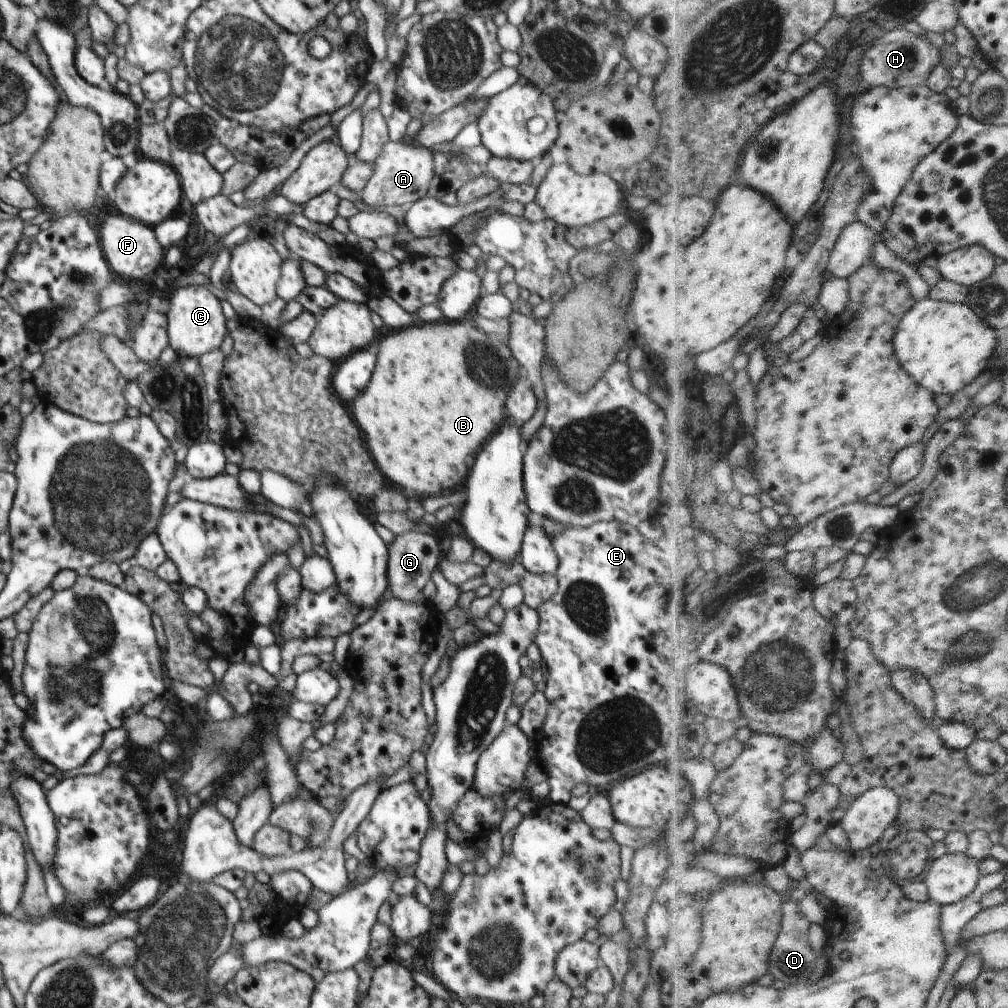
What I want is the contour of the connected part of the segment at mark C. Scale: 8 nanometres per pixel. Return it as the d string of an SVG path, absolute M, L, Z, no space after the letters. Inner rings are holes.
M202 285L178 287L170 298L167 316L169 345L179 358L198 359L213 350L220 349L227 333L227 320L224 317L220 300Z

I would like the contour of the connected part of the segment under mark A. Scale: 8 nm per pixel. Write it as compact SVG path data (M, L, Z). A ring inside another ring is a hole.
M388 142L372 165L372 176L360 194L362 201L372 208L411 205L418 199L427 196L427 190L435 176L433 153L425 147L410 147L402 142Z

